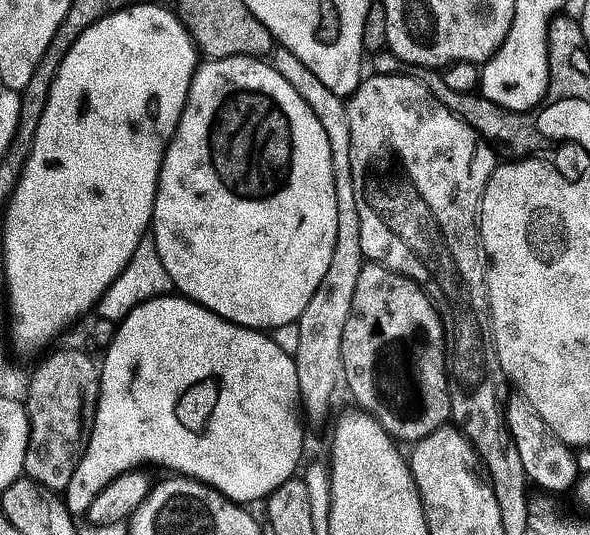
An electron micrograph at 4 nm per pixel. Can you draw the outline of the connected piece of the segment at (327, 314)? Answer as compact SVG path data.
M276 46L273 51L273 66L277 73L281 73L281 77L285 77L285 81L289 81L289 85L293 85L293 89L297 89L297 93L301 93L305 105L309 105L309 109L317 113L317 121L321 121L321 125L325 125L325 133L329 133L329 149L333 149L333 173L337 189L337 245L333 249L333 261L329 265L329 273L325 273L322 287L299 318L299 344L293 347L302 406L306 410L308 407L312 421L319 423L331 407L335 386L338 383L340 386L344 378L345 321L349 321L357 277L361 277L361 269L365 266L361 249L361 213L357 209L357 193L351 172L351 134L346 102L337 98L333 89L325 89L324 83L296 55L289 49Z

